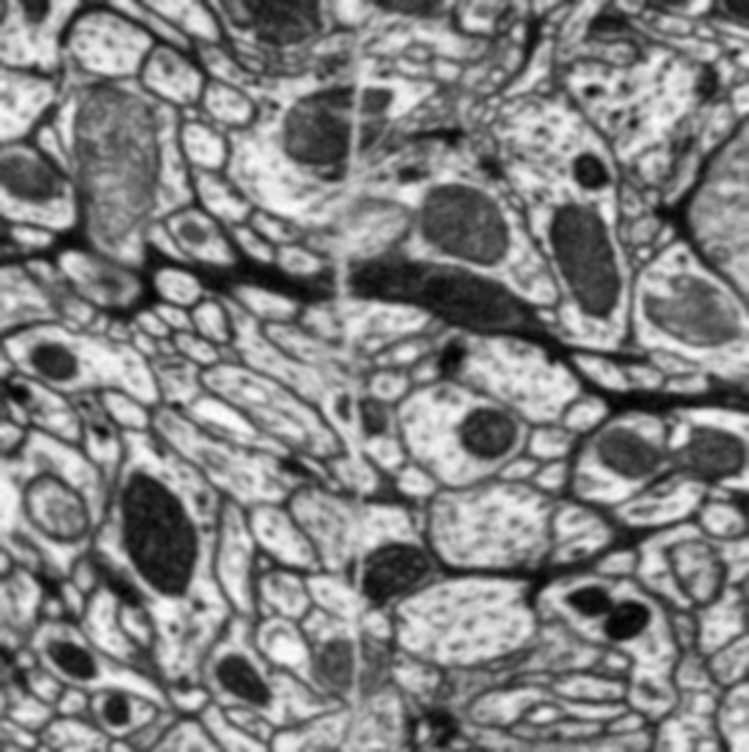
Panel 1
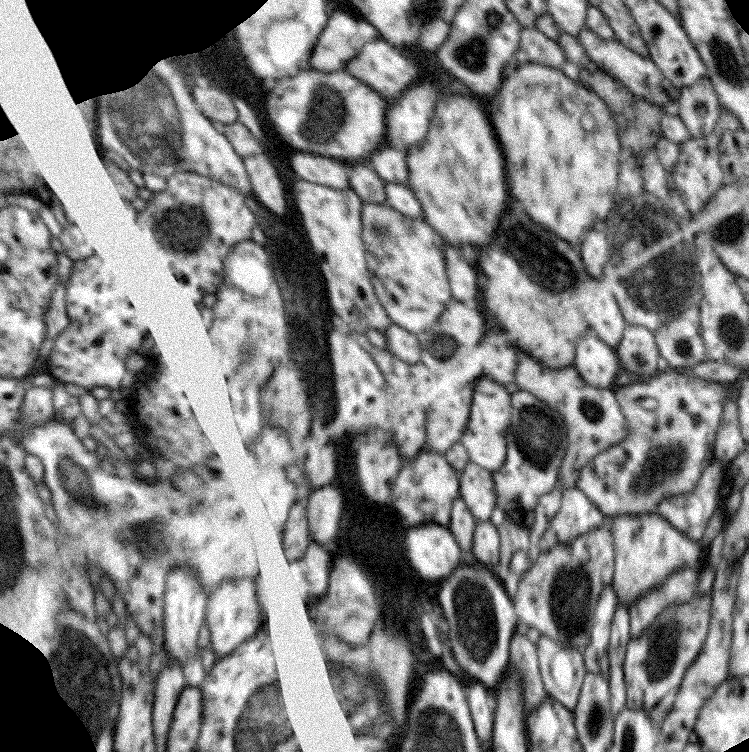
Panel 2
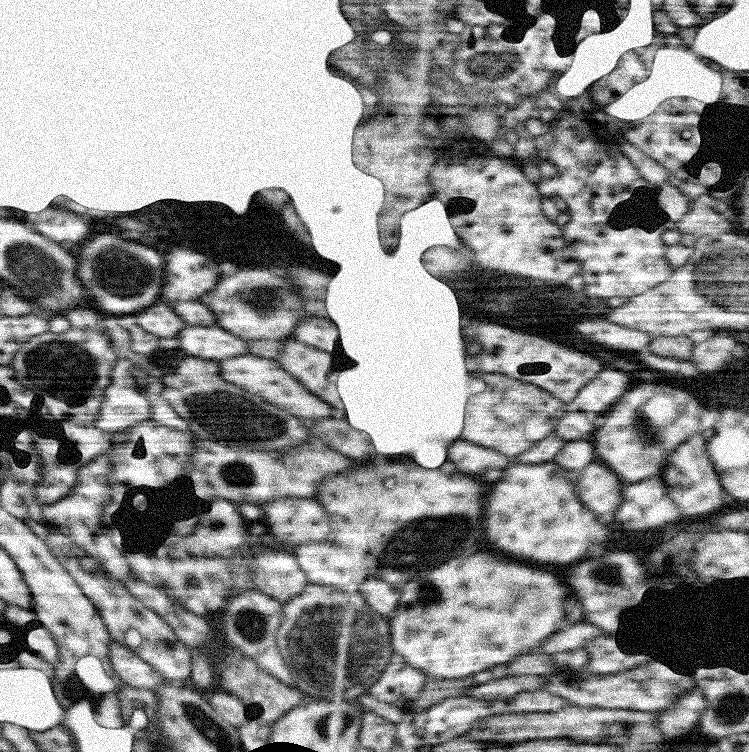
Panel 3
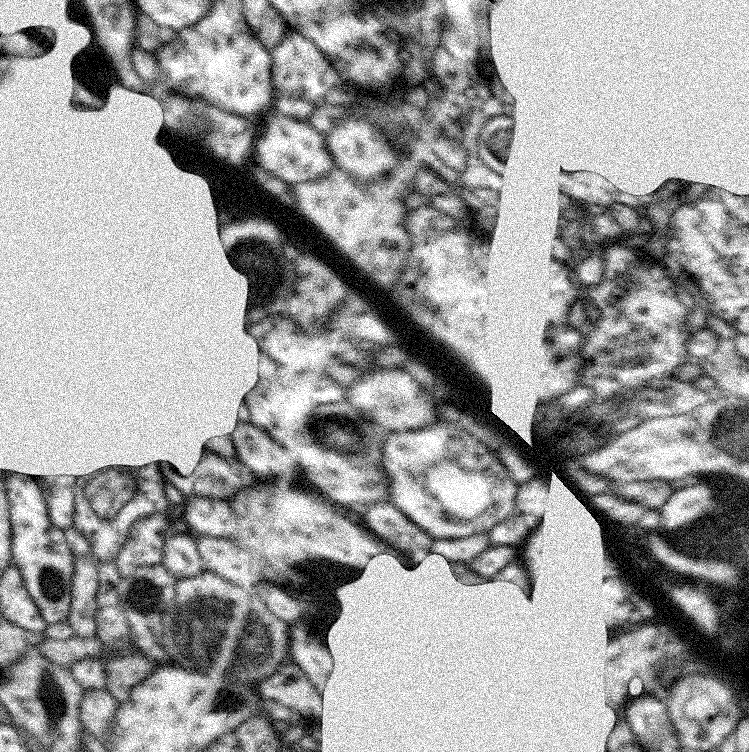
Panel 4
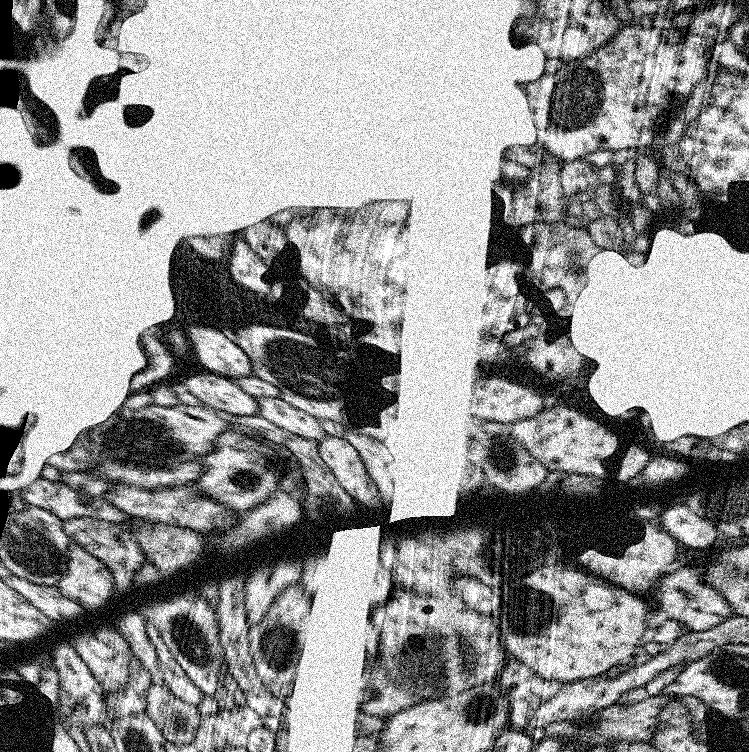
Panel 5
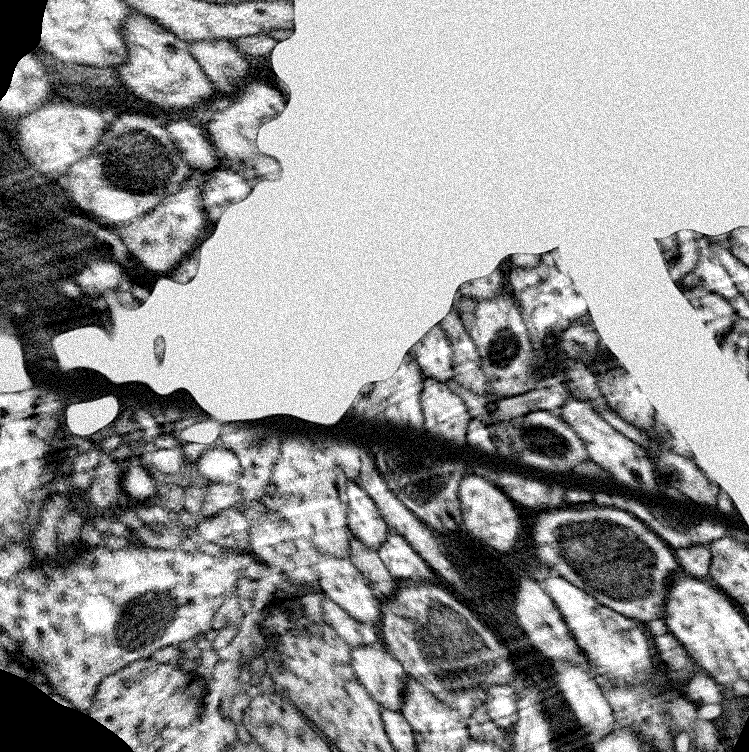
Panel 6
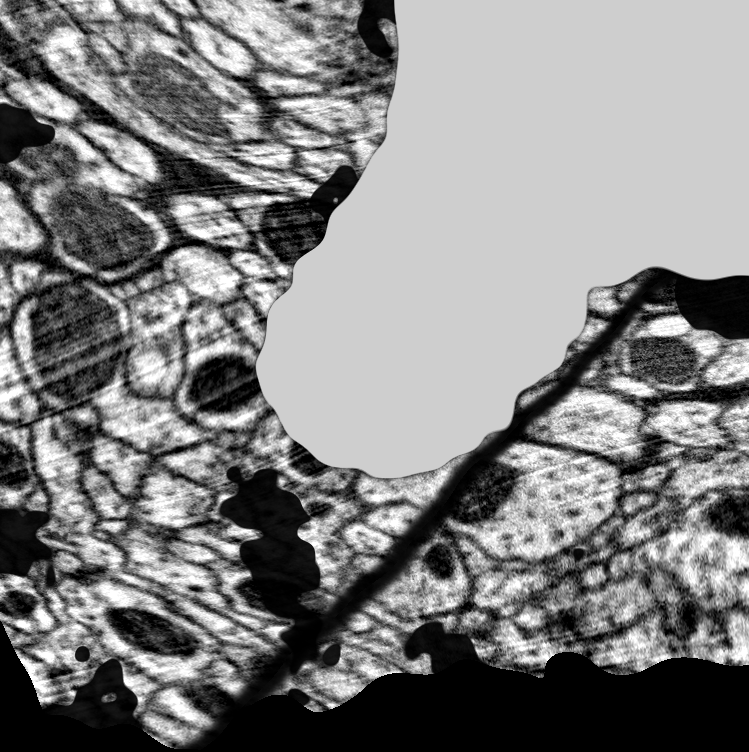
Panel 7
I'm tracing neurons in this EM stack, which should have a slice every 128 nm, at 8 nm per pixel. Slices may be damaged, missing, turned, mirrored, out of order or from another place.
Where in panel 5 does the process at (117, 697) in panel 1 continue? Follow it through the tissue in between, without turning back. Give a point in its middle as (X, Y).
(174, 677)

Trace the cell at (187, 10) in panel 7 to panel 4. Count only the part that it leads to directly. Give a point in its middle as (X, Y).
(264, 21)

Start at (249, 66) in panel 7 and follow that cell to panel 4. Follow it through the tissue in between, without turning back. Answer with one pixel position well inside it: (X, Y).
(300, 72)

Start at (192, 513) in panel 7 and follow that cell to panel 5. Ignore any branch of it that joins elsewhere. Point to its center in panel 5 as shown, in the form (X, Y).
(175, 559)

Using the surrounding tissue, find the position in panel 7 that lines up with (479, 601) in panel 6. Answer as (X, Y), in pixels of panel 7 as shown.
(176, 144)

